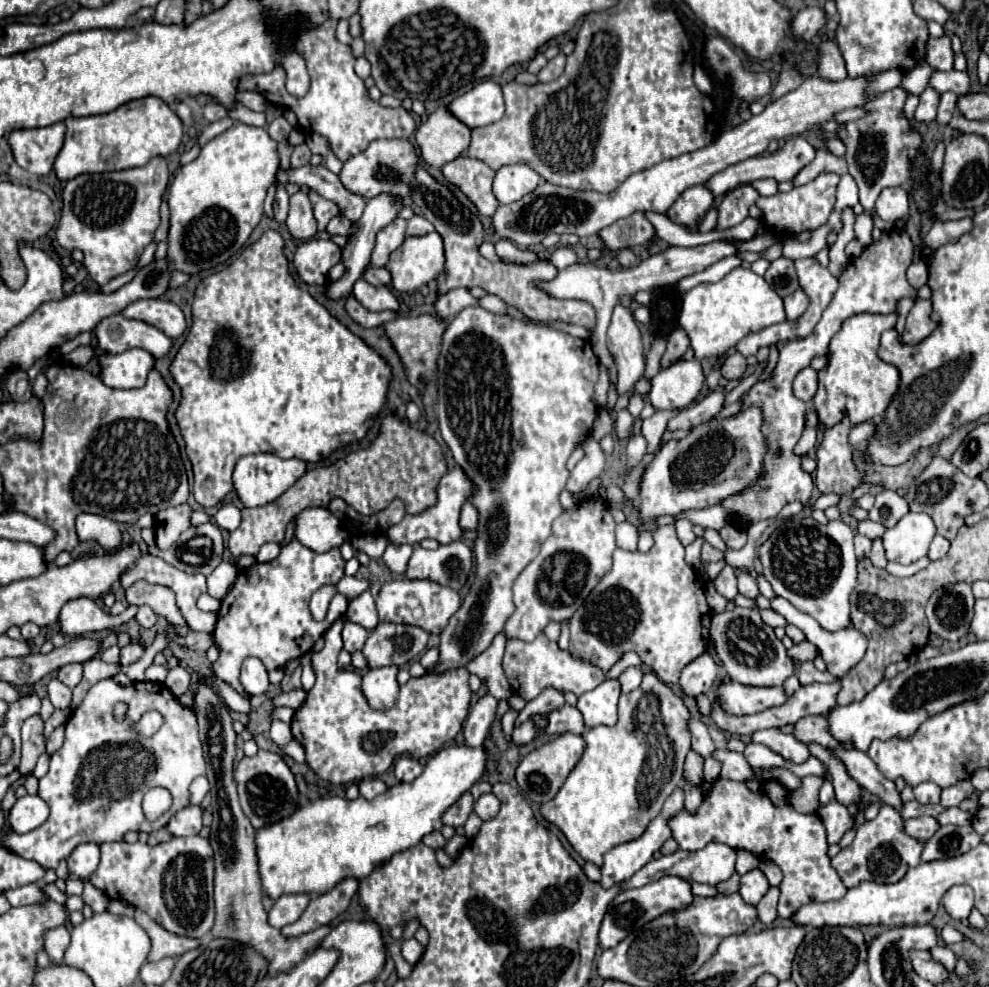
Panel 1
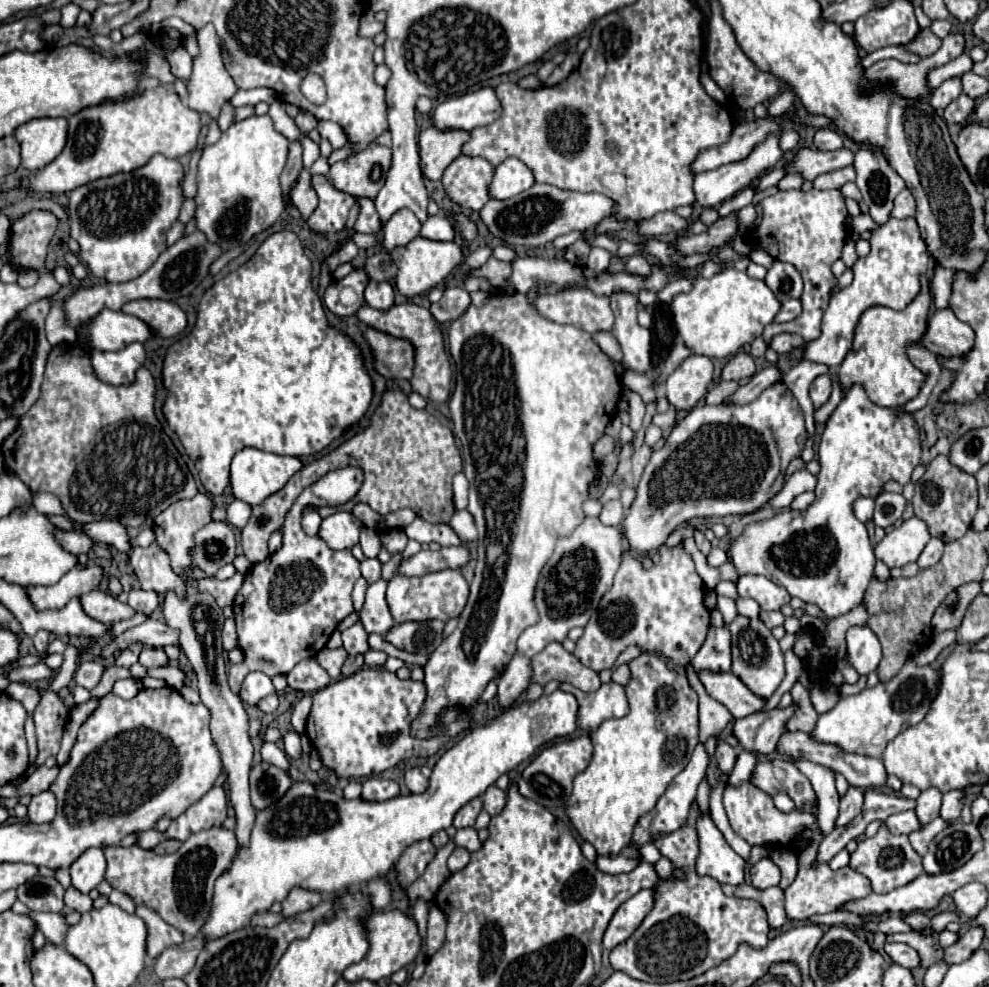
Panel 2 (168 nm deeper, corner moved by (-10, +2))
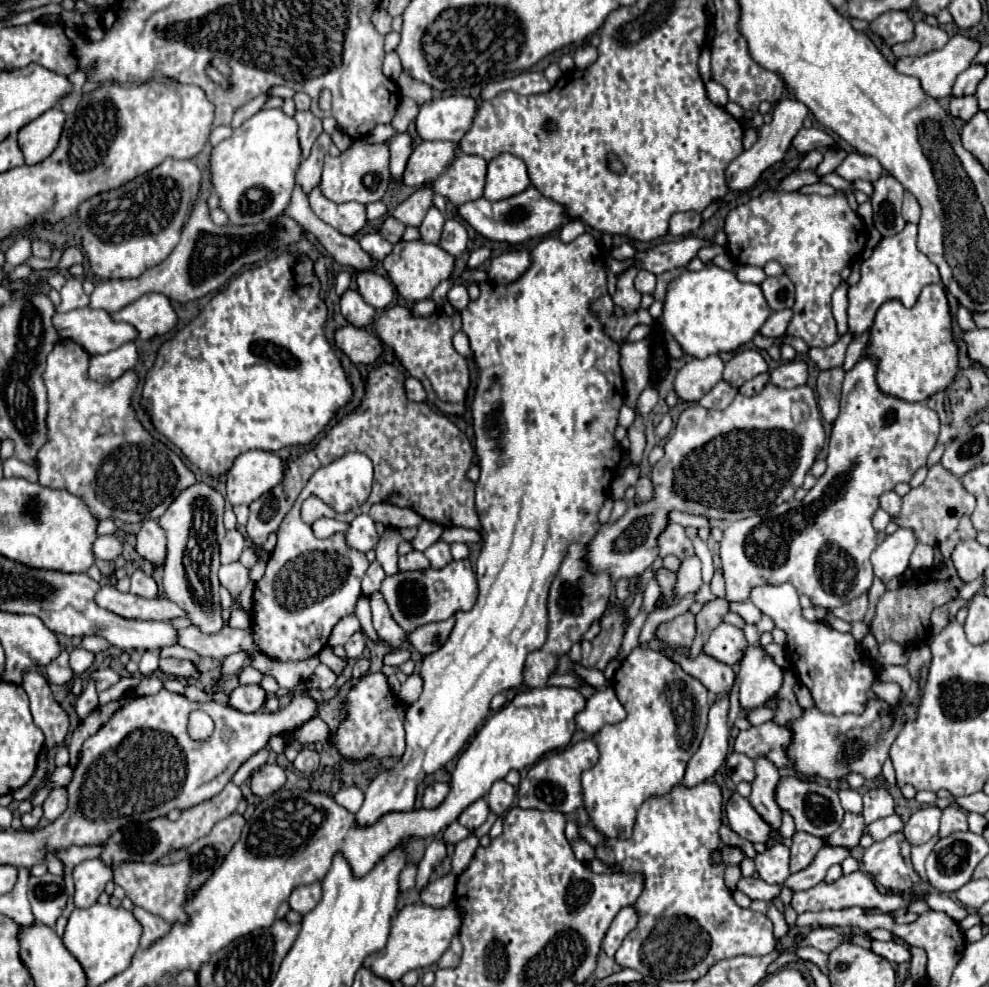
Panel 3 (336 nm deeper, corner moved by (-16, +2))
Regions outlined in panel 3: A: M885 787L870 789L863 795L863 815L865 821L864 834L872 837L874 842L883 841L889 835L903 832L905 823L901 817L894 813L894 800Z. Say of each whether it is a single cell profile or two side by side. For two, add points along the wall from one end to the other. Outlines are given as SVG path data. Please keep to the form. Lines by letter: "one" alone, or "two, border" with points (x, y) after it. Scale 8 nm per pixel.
A: two, border (894, 814), (883, 816), (865, 824)

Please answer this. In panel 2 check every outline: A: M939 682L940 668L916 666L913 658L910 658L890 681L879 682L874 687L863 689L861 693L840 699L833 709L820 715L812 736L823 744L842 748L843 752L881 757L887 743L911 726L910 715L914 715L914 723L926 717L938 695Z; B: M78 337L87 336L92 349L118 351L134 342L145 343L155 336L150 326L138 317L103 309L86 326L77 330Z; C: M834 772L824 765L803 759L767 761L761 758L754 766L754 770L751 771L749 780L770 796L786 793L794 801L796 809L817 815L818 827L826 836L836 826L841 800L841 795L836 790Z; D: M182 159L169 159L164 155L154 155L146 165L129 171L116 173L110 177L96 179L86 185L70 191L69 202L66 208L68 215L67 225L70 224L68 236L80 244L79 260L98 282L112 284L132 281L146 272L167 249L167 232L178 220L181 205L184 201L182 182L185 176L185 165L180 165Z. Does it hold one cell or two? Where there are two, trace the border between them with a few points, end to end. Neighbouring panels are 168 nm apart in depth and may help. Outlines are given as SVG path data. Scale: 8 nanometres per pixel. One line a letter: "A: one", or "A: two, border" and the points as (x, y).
A: one
B: one
C: two, border (791, 760), (809, 781), (815, 793), (817, 814)
D: one

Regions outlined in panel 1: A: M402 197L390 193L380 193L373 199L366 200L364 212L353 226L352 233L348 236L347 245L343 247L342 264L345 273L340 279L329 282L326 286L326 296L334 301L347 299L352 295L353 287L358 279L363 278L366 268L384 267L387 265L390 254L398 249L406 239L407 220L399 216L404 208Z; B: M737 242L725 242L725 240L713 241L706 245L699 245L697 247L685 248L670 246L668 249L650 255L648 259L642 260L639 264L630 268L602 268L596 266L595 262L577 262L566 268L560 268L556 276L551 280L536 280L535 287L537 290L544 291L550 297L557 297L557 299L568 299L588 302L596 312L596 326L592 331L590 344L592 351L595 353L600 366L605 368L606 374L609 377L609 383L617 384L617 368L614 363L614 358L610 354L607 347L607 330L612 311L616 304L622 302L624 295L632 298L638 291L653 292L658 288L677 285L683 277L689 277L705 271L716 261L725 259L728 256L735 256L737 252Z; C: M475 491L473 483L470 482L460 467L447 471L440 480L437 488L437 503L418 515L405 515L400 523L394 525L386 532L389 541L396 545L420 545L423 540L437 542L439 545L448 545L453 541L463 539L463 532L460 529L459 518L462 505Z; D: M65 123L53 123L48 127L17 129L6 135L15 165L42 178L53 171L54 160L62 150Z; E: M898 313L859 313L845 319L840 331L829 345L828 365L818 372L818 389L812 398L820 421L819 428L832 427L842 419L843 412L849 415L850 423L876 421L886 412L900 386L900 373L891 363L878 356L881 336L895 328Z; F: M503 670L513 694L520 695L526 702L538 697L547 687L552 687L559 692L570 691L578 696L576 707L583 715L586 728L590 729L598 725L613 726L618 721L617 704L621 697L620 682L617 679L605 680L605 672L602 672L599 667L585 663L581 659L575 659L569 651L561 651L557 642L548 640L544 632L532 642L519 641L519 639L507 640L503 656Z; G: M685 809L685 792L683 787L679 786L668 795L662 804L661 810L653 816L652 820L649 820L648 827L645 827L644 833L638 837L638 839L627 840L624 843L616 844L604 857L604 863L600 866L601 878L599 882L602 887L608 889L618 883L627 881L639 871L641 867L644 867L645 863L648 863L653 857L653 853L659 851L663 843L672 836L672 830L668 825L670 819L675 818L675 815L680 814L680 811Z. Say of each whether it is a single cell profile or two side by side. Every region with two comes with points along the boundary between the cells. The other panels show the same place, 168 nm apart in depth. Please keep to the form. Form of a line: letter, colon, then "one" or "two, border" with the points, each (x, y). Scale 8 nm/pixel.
A: two, border (398, 216), (375, 235), (369, 265)
B: one
C: one
D: one
E: one
F: two, border (605, 680), (591, 689), (578, 696)
G: one

